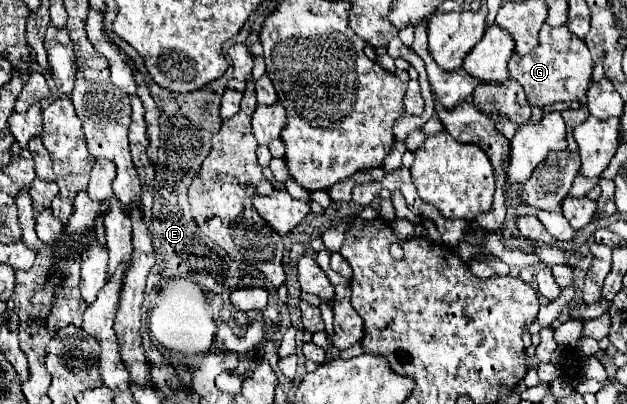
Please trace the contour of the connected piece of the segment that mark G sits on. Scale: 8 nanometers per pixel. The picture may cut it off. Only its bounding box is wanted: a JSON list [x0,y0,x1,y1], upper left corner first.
[509,26,593,106]

